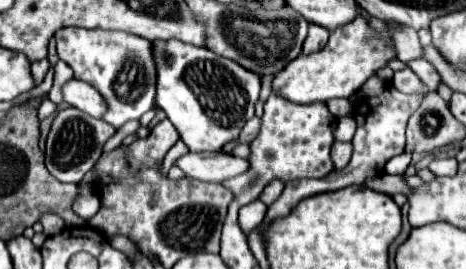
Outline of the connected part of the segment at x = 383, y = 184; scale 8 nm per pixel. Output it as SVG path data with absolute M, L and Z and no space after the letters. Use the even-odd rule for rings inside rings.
M384 173L379 177L366 180L364 185L391 196L397 193L402 193L405 196L408 196L412 191L412 189L406 184L402 175L389 175Z

